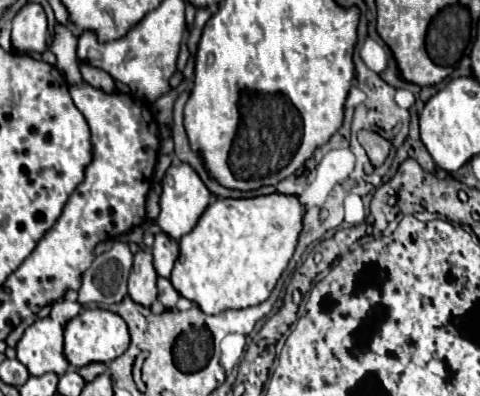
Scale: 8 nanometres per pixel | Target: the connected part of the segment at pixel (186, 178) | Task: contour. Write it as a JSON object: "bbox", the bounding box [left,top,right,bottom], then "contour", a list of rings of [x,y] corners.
{"bbox":[155,164,211,240],"contour":[[[189,164],[167,168],[161,184],[163,184],[161,212],[159,212],[159,216],[157,216],[155,222],[157,222],[157,226],[159,226],[161,232],[165,232],[173,240],[179,240],[183,234],[187,234],[187,232],[193,230],[193,226],[197,224],[199,216],[203,214],[203,210],[209,204],[211,192],[205,188],[205,184],[201,182],[201,178],[197,176],[197,172]]]}

